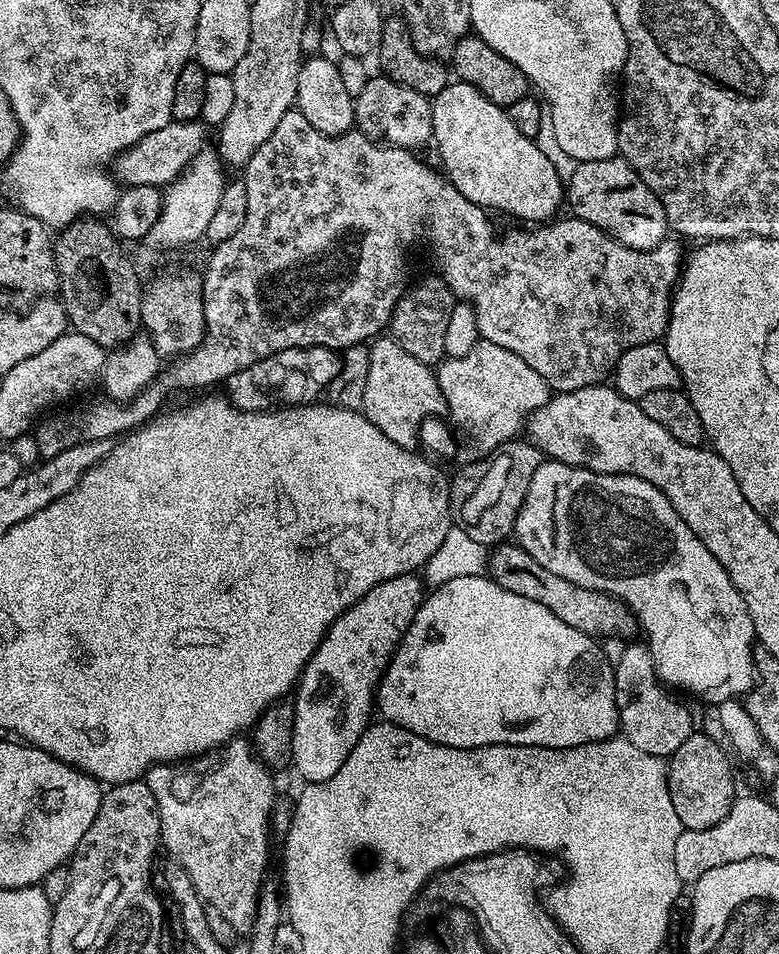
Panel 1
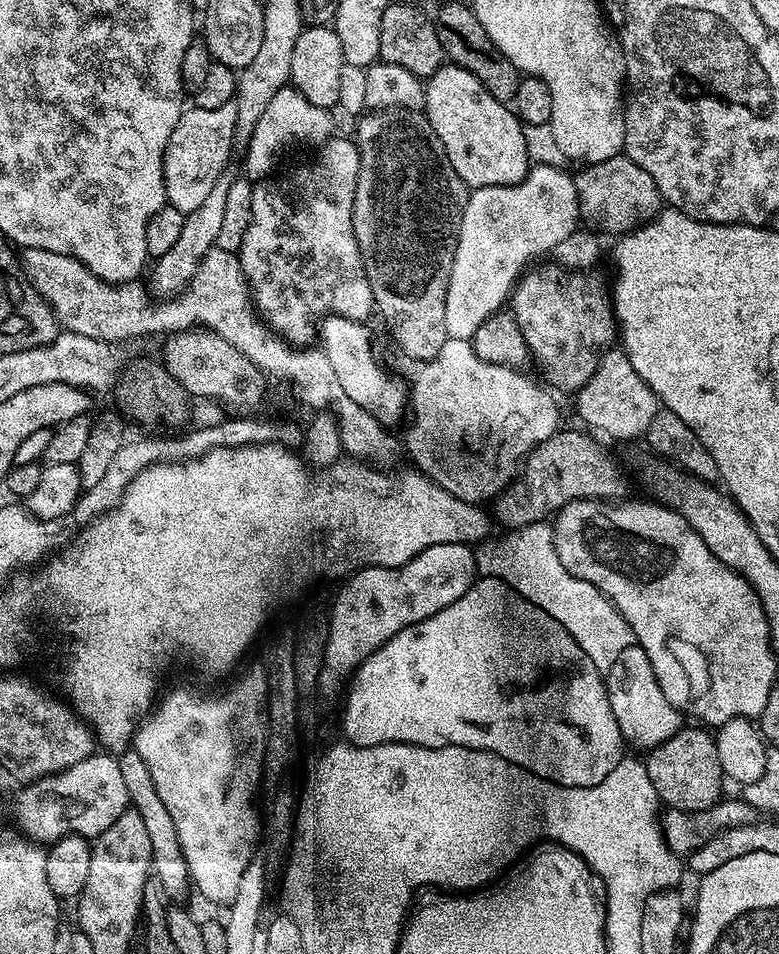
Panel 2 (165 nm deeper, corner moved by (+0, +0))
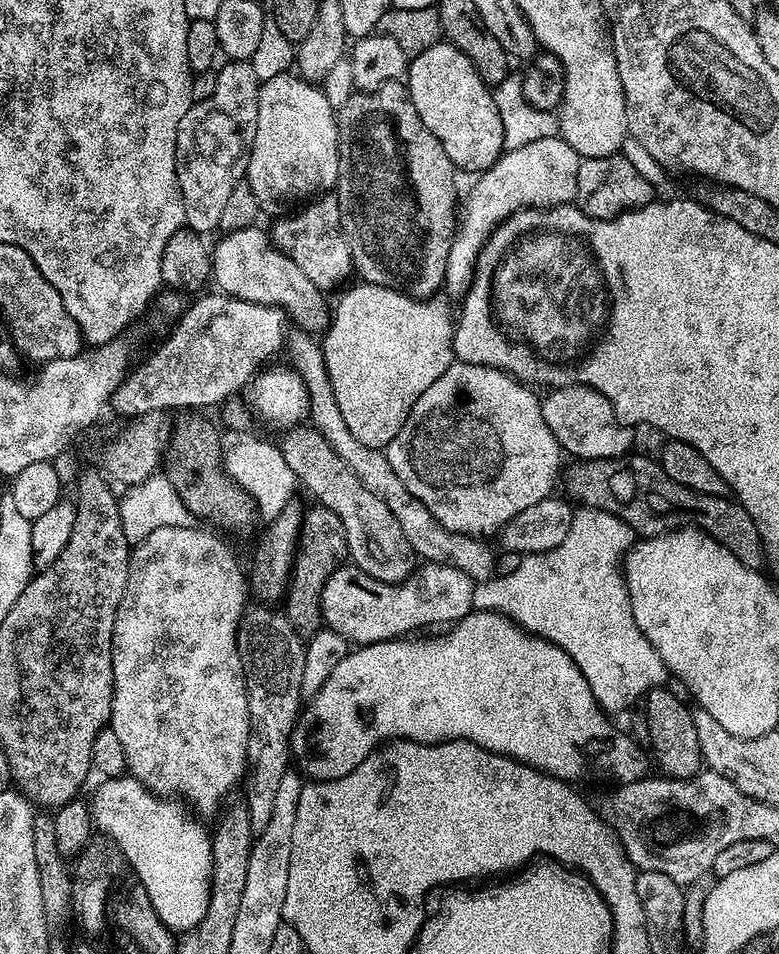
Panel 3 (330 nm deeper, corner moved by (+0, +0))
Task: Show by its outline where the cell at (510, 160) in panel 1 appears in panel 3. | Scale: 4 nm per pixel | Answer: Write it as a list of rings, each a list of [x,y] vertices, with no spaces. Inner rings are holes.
[[[441,42],[422,50],[417,56],[411,57],[408,65],[408,75],[406,77],[408,86],[408,97],[414,102],[414,110],[418,110],[418,118],[422,118],[422,126],[438,138],[442,150],[450,158],[450,162],[455,164],[457,169],[464,168],[471,174],[482,174],[506,151],[504,142],[504,130],[502,120],[498,114],[498,107],[494,104],[493,89],[484,83],[484,79],[474,70],[470,58],[462,54],[447,42]]]

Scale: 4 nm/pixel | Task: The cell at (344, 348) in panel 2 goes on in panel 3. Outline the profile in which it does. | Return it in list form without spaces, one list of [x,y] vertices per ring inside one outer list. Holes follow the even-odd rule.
[[[260,226],[233,228],[223,235],[211,249],[211,279],[214,284],[216,280],[215,287],[221,293],[250,303],[282,308],[297,329],[309,334],[325,331],[330,319],[330,304],[324,301],[325,293],[316,287],[282,249],[273,244],[271,235],[265,229],[263,232]]]

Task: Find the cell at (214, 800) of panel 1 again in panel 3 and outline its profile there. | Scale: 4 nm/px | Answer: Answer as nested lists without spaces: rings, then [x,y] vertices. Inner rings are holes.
[[[162,526],[161,529],[154,530],[153,533],[147,534],[146,537],[131,549],[128,557],[128,585],[122,594],[122,602],[118,602],[118,610],[114,614],[114,634],[112,635],[112,719],[110,726],[114,730],[114,734],[118,734],[118,738],[122,741],[122,750],[126,750],[126,762],[128,763],[128,772],[138,782],[142,782],[148,787],[149,792],[161,798],[179,798],[181,801],[187,802],[201,817],[215,817],[221,811],[222,805],[233,795],[231,793],[236,788],[236,783],[245,779],[248,771],[248,735],[250,734],[250,710],[248,709],[247,686],[244,681],[244,667],[240,661],[240,649],[236,646],[236,634],[240,630],[240,620],[244,617],[246,605],[249,603],[250,588],[246,583],[246,572],[236,565],[236,560],[232,557],[232,552],[219,540],[221,537],[215,531],[209,530],[204,526]]]

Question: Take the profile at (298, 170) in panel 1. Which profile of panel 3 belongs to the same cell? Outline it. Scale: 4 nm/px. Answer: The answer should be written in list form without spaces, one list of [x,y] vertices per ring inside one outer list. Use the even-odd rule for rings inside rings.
[[[334,194],[321,195],[304,207],[297,209],[296,214],[281,217],[282,220],[270,228],[270,235],[273,244],[282,249],[296,266],[301,267],[302,272],[317,288],[326,292],[329,291],[328,288],[338,285],[348,276],[351,277],[353,271],[349,246],[340,228],[341,211],[338,210]]]

